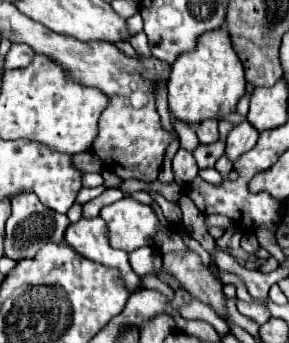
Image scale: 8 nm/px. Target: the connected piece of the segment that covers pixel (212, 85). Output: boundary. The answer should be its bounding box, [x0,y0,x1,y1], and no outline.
[168,27,244,125]

